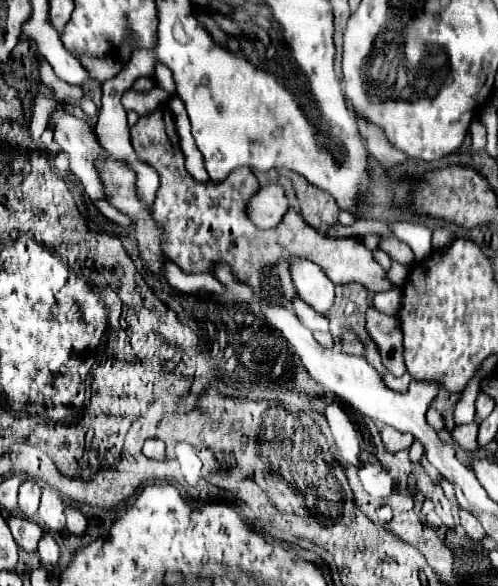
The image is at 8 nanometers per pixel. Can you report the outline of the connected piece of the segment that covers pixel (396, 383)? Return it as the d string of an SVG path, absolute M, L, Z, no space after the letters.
M408 372L403 374L401 377L395 377L391 373L388 373L383 376L383 380L388 388L399 392L404 392L413 378Z

